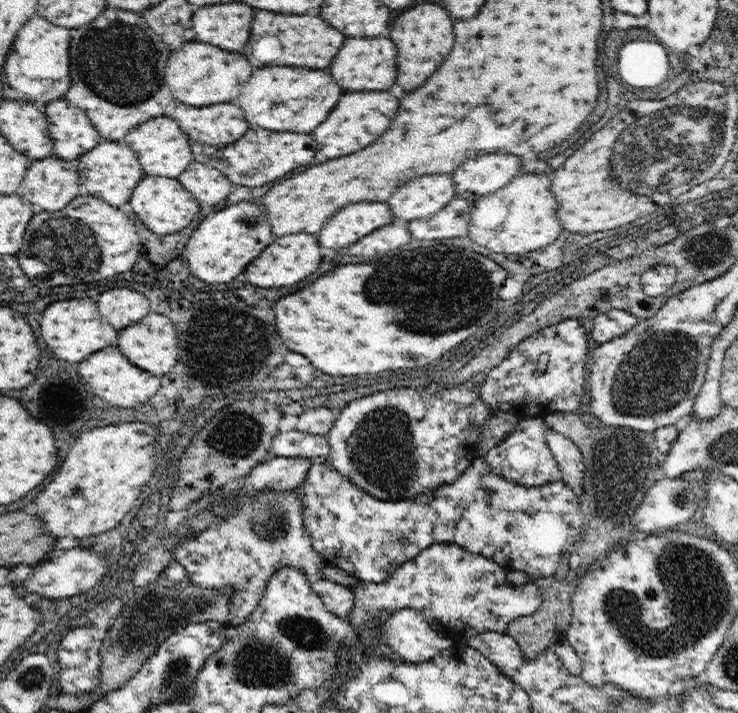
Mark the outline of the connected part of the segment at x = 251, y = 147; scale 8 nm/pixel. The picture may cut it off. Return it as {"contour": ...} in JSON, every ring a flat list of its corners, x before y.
{"contour":[[250,128,244,138,234,144,209,146,190,141,193,160,220,170,236,186,262,186,276,178,286,176,288,172,308,166,316,154,316,142,310,134,288,134,288,132,268,132]]}

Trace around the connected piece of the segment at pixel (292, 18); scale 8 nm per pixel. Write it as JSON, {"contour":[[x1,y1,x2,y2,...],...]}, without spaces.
{"contour":[[258,10,254,14,254,22,252,22,252,42,264,34,272,34,278,36,278,40,282,42,284,54,288,54,288,64,280,64,280,66,308,66,308,68,328,68,330,62,334,60,334,56,338,54,342,42,344,42,344,34,340,34,340,30,332,28,324,18,320,16,296,16,296,14,272,14,272,12,264,12]]}

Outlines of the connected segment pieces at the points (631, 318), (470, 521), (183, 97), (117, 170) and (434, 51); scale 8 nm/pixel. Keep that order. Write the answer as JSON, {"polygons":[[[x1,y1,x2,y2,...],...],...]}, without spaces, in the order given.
{"polygons":[[[608,309,588,322,588,336,594,345,604,345,613,338,626,334,638,323,638,318,625,310]],[[478,456,456,481,452,485,444,485,436,493,394,502,367,494,336,470,329,461,315,464,310,466,306,480,298,487,304,501,304,527,308,531,314,551,322,555,325,566,341,568,360,581,374,583,384,582,397,566,411,561,422,550,446,542,492,559,506,573,512,570,526,573,534,579,549,577,559,568,563,557,582,534,579,497,562,479,543,486,520,486,494,474,485,457]],[[190,42,182,50,172,52,166,66,166,80,174,98,188,106,210,106,238,98,242,84,248,82,250,74,252,68,246,56,238,54,238,60,234,60,216,46,208,46,204,42]],[[101,140,92,150,78,158,78,161,79,185,83,192,100,196,100,199,106,200,112,206,120,206,122,202,128,202,132,191,146,175,138,157,124,140]],[[441,3,418,4,406,12,402,12,390,30,390,38,398,48,398,84,412,92,426,82,426,78,440,66,440,62,452,50,454,34,452,34,452,18,444,10]]]}

